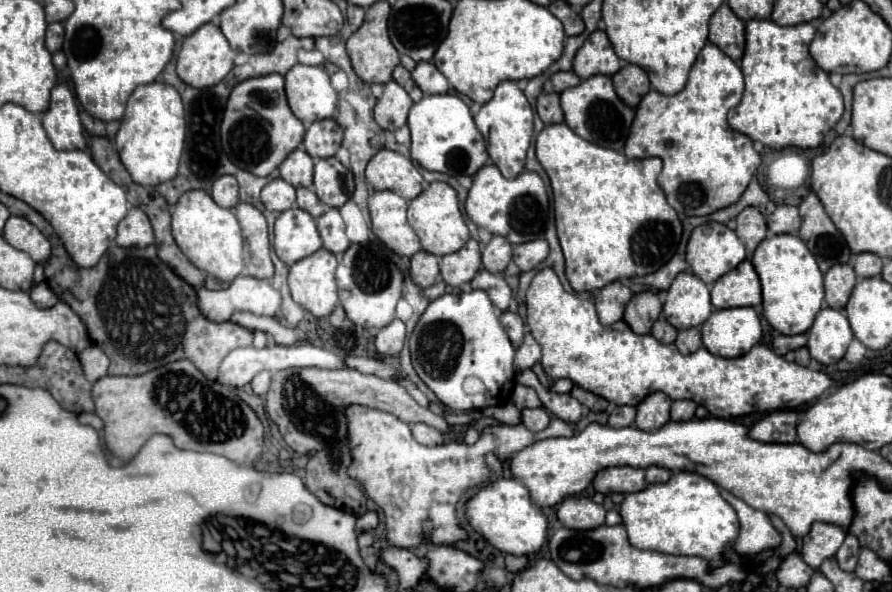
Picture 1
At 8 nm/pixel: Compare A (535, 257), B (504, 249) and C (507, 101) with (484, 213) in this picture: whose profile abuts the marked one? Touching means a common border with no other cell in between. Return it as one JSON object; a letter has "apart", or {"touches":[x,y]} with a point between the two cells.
{"A":{"touches":[529,241]},"B":{"touches":[506,239]},"C":{"touches":[501,172]}}

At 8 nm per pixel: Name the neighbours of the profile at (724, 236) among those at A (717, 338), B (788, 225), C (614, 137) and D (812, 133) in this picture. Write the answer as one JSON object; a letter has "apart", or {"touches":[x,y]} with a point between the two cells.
{"A":"apart","B":"apart","C":"apart","D":"apart"}

